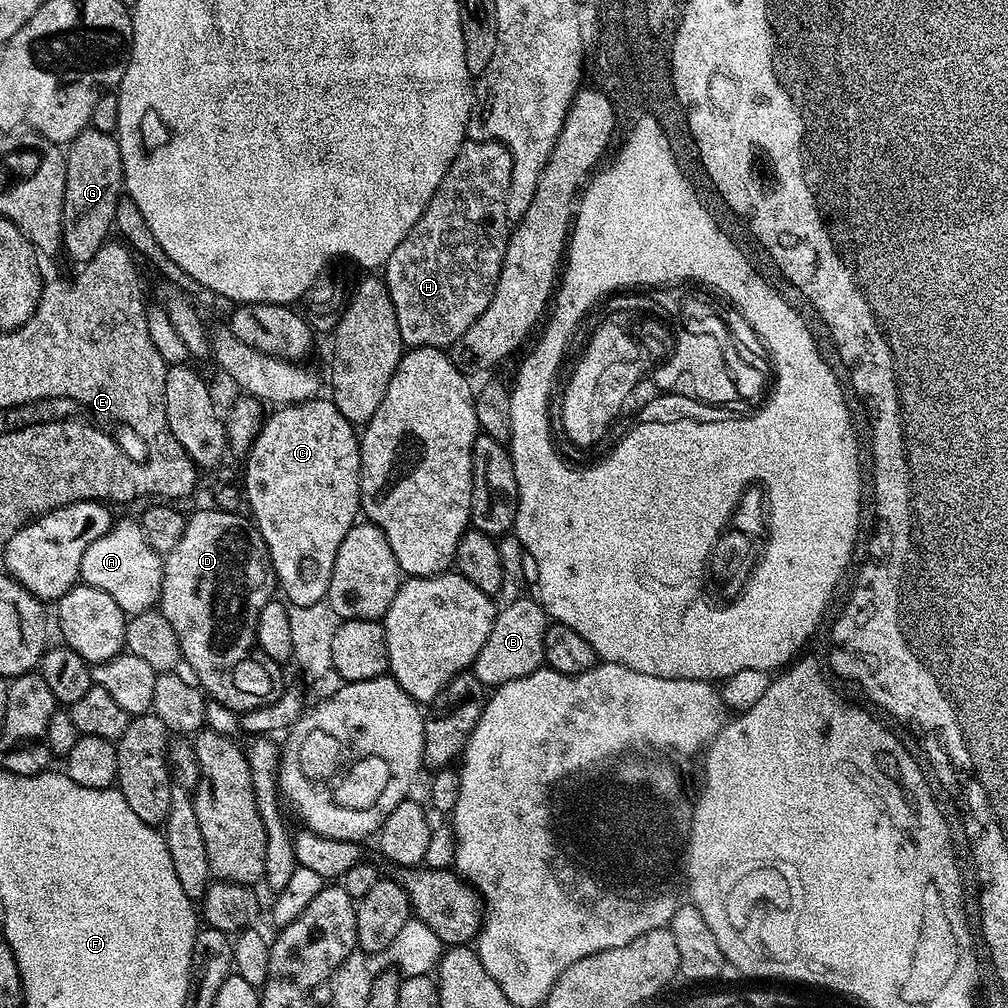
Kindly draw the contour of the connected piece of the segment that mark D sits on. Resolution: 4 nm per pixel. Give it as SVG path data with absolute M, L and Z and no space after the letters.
M216 506L204 508L185 519L178 546L167 552L163 562L158 611L170 626L174 626L180 655L183 663L192 667L195 683L213 701L222 699L224 692L236 692L232 696L232 708L236 714L277 700L286 688L284 676L280 673L283 671L281 665L266 658L264 651L256 645L256 623L258 614L262 614L262 606L273 599L278 585L268 547L255 523L240 512L222 512Z

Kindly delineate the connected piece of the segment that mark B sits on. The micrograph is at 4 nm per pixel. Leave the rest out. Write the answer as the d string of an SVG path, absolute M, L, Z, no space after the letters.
M518 598L497 611L494 626L472 667L475 676L488 688L497 688L514 678L533 673L544 663L547 613L537 599Z

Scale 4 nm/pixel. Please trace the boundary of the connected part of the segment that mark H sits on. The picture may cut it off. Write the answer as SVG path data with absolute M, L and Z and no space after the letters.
M468 140L458 150L434 198L422 210L422 218L414 222L410 234L398 242L394 254L382 266L382 279L398 318L398 334L402 334L402 342L408 348L451 348L452 343L474 326L482 310L490 306L510 235L506 198L511 173L512 156L506 146L497 140Z

